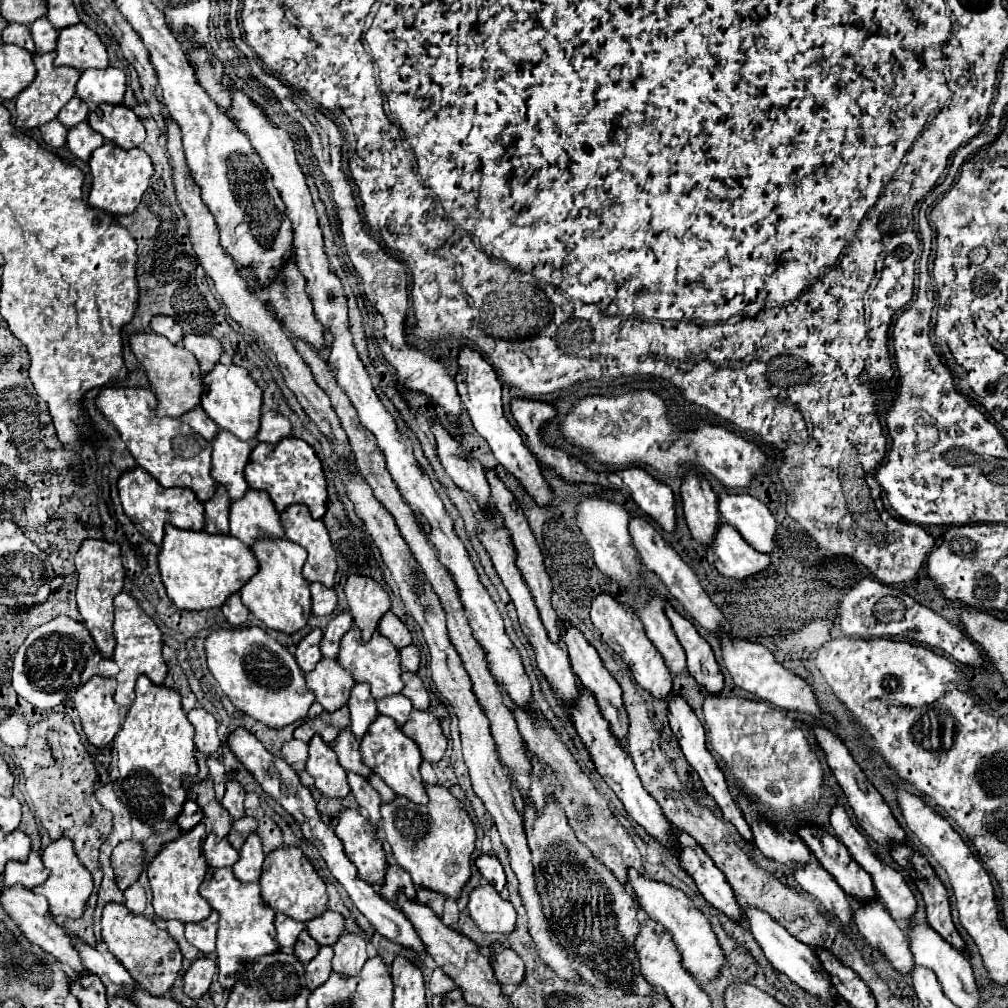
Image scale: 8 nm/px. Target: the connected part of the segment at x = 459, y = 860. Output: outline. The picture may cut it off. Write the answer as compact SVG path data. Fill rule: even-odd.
M426 785L426 795L428 805L412 803L400 795L390 803L382 803L382 831L392 847L396 863L410 873L414 885L428 887L456 899L462 885L470 879L470 855L476 841L474 823L446 787Z

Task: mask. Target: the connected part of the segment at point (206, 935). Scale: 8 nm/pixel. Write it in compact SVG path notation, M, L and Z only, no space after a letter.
M212 911L206 921L200 923L186 923L186 939L194 947L198 947L202 953L214 953L214 941L216 941L216 929L218 929L218 913Z

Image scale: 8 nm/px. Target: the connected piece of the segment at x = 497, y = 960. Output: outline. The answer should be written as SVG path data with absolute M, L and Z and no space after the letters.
M494 943L494 957L492 957L492 969L494 977L498 977L500 983L522 983L524 979L524 963L522 959L502 943Z

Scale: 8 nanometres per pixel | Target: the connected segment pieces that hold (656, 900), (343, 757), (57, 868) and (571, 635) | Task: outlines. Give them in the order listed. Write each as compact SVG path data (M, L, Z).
M628 869L628 885L632 887L638 907L654 921L658 921L666 931L670 931L674 935L674 943L682 955L682 965L702 983L712 981L714 977L718 977L720 967L724 965L724 955L722 949L716 941L716 935L710 927L710 921L694 907L694 903L676 887L662 883L662 881L654 881L644 873L638 873L636 869Z
M350 727L342 729L342 733L338 733L332 749L340 761L340 765L346 769L346 771L352 771L352 773L358 773L362 777L368 777L372 771L362 763L362 757L360 757L360 739L356 739L352 733L350 733Z
M60 837L58 841L52 841L44 851L42 851L42 863L46 865L46 869L50 869L50 877L32 889L32 893L36 895L44 895L48 899L48 905L50 905L50 913L54 917L80 917L84 907L86 907L86 901L92 893L92 875L88 873L88 869L80 863L80 859L76 857L74 853L74 847L72 847L72 841L68 837Z
M564 623L564 629L566 629L566 633L564 633L562 641L564 641L566 647L568 647L568 655L570 655L570 663L572 663L574 673L578 675L582 687L594 695L594 699L596 699L596 703L598 703L598 709L600 709L602 717L606 717L606 721L608 721L610 731L614 733L614 737L616 737L618 741L626 741L626 737L628 737L628 713L626 713L626 707L622 705L622 691L620 691L620 685L618 685L616 679L604 669L604 665L602 665L598 653L596 653L594 647L582 637L582 633L580 633L576 627L568 625L568 623Z

